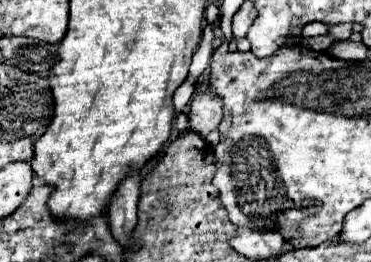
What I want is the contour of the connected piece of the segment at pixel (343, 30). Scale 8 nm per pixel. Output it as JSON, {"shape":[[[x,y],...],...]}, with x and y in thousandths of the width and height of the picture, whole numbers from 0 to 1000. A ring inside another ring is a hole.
{"shape":[[[908,92],[908,99],[887,99],[887,137],[914,145],[914,153],[935,153],[946,122],[951,122],[951,92]]]}

